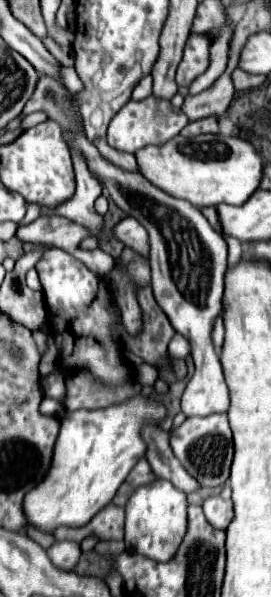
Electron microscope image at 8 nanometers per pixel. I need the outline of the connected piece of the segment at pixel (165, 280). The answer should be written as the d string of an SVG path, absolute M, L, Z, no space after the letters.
M78 137L76 147L86 155L90 169L110 191L116 205L128 215L136 217L150 235L150 265L152 289L160 309L168 315L174 331L182 333L192 345L196 371L182 395L182 413L186 417L206 417L212 413L226 413L230 407L230 393L224 379L220 357L212 347L214 321L222 311L224 273L226 273L226 243L218 231L210 227L206 217L194 205L176 199L138 173L126 173L120 167L104 161L98 149L86 139Z

